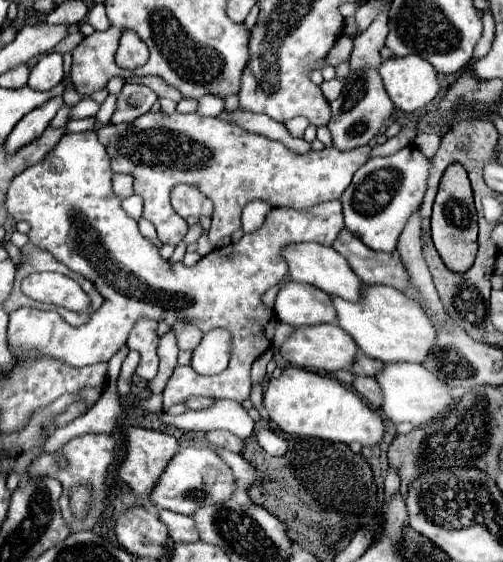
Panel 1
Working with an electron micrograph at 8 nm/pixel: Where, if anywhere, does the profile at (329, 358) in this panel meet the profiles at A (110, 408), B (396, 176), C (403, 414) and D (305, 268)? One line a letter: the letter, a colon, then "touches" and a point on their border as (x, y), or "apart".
A: apart
B: apart
C: apart
D: apart

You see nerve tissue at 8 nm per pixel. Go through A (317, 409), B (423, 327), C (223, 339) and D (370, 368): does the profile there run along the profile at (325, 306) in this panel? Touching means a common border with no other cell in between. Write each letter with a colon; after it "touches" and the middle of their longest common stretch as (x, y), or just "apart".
A: apart
B: touches (335, 309)
C: apart
D: apart

